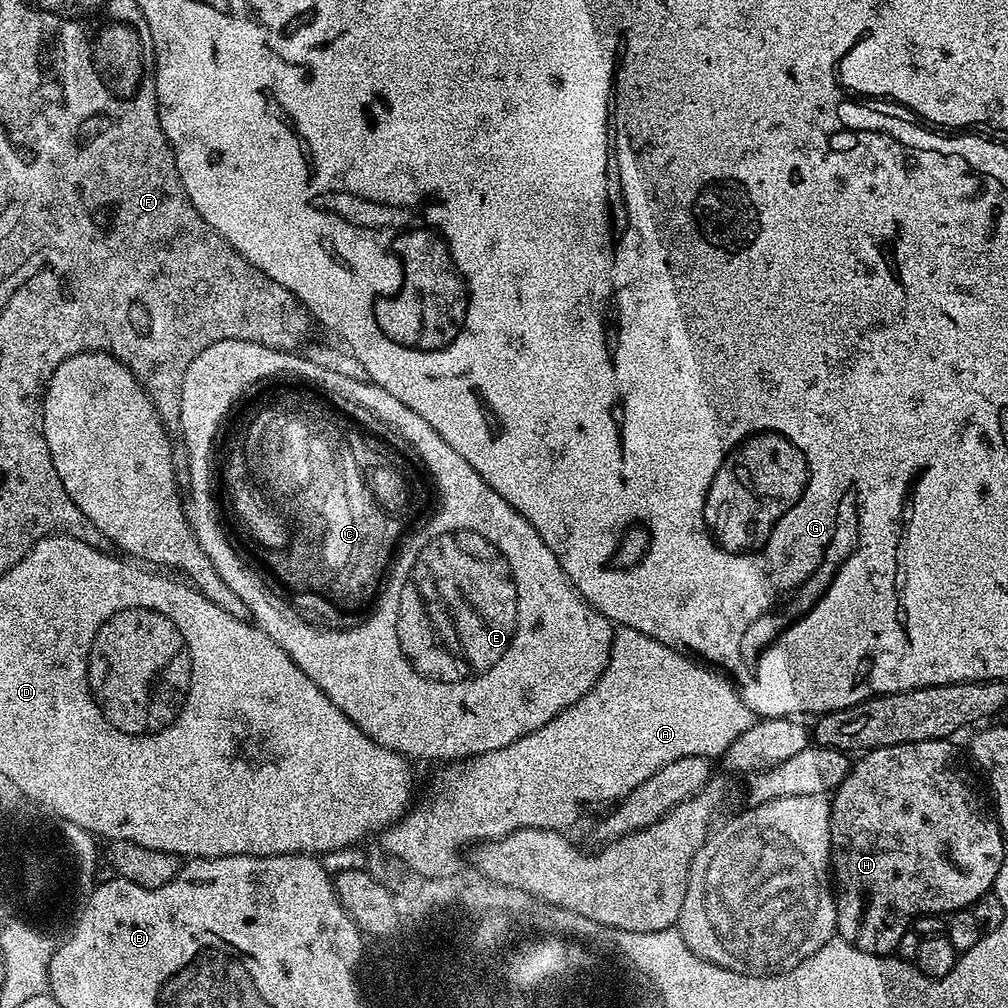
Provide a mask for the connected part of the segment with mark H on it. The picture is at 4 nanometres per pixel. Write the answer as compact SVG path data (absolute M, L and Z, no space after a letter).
M951 739L927 740L913 744L899 744L893 748L873 748L871 752L863 753L860 760L848 769L848 777L843 780L835 792L831 793L832 805L832 862L831 871L834 873L835 883L838 885L836 898L836 936L850 942L858 950L875 956L891 956L897 951L899 940L910 931L910 925L917 916L928 913L943 913L948 904L948 892L944 884L968 884L969 901L982 898L986 893L993 891L996 875L1002 866L1002 858L1006 855L1004 836L1001 826L990 807L989 801L980 797L980 792L968 781L966 773L960 769L956 761L956 748Z

